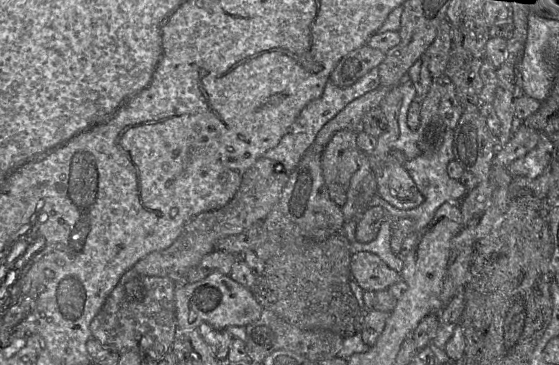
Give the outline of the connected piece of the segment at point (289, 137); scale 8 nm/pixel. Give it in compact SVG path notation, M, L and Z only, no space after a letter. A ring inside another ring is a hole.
M379 67L371 69L366 75L360 78L353 85L341 88L335 85L332 80L327 81L323 94L320 98L309 102L300 112L299 116L282 137L278 145L266 151L263 157L279 162L283 165L284 171L290 176L293 170L301 161L306 150L313 144L319 131L323 126L342 111L350 102L362 95L375 90L380 86Z

